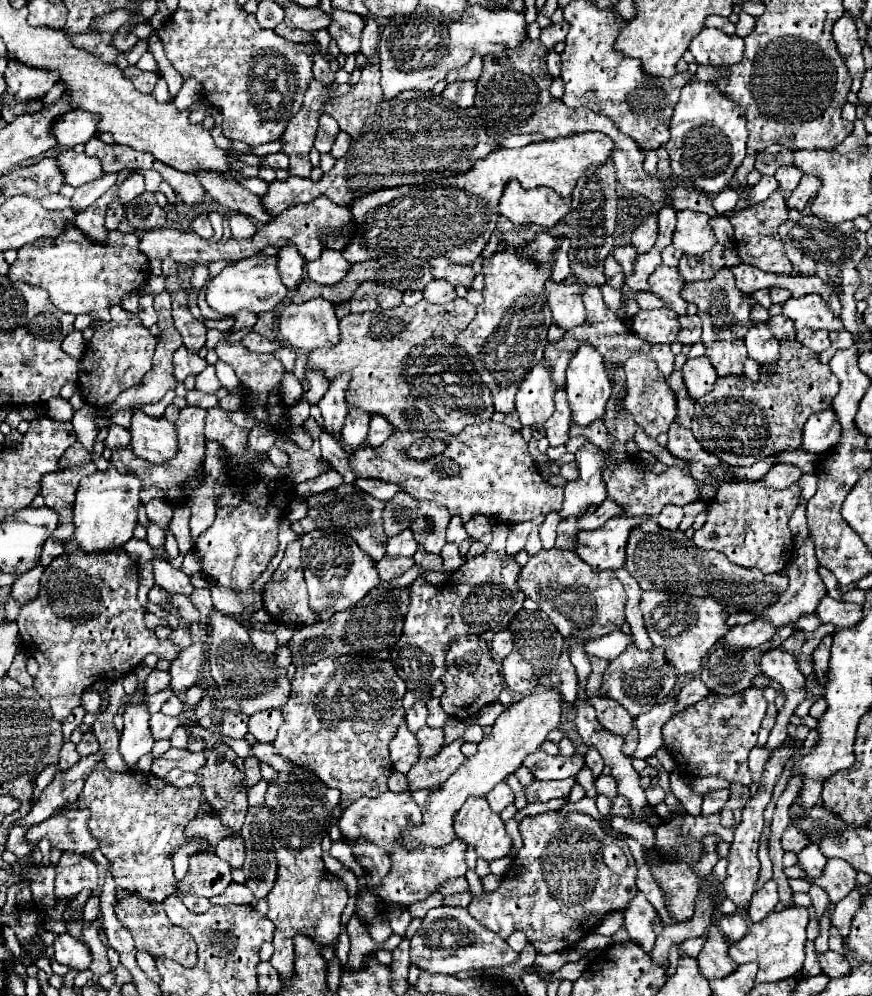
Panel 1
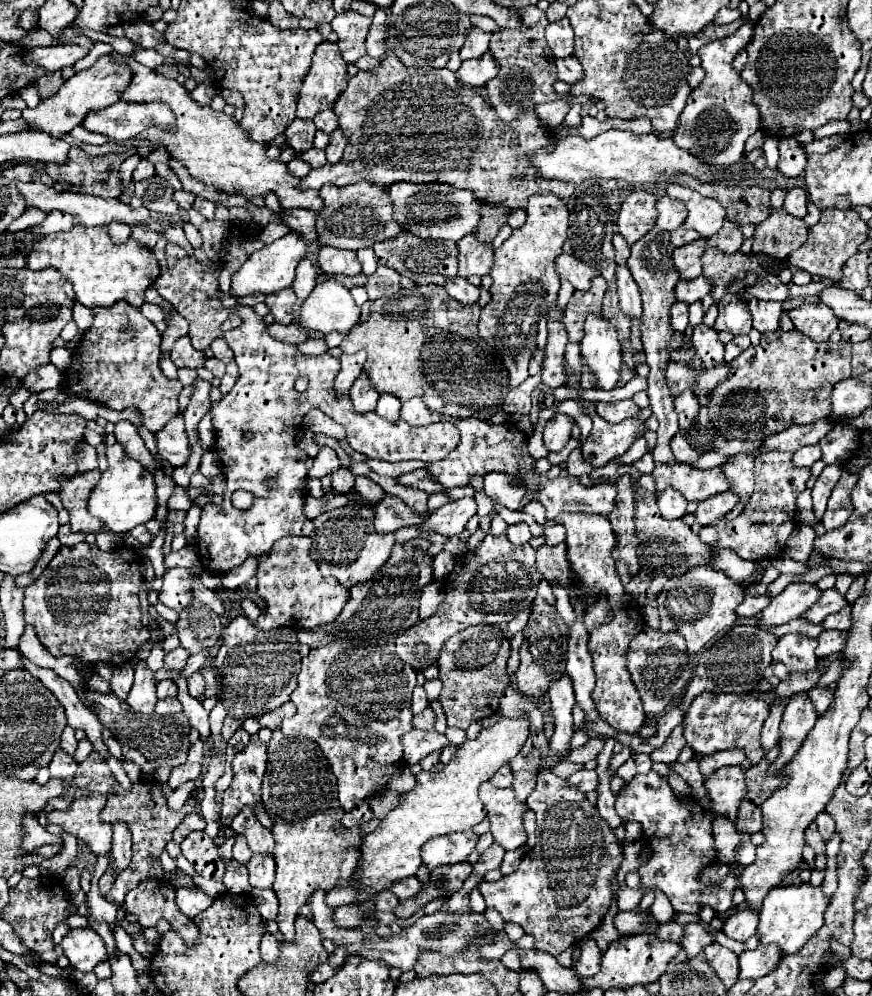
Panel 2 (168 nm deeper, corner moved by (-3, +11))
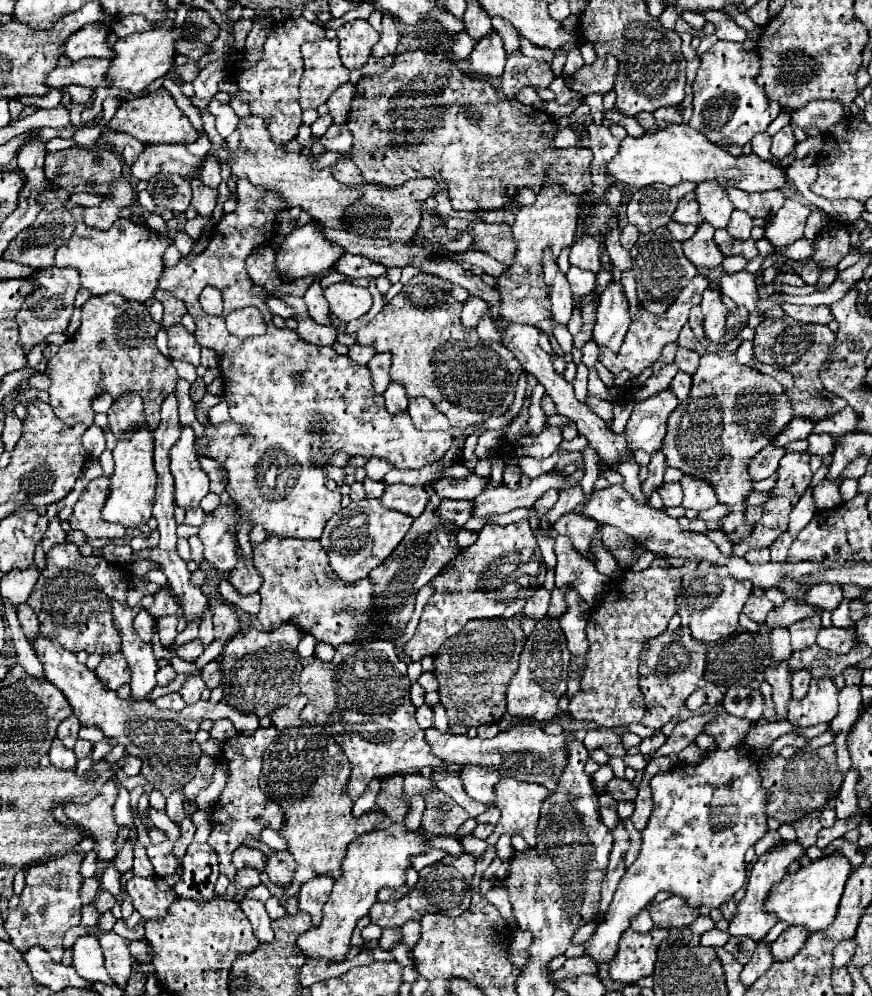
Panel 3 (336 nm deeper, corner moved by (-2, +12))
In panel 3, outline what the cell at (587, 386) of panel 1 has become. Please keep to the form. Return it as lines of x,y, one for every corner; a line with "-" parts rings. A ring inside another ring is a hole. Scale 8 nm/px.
611,282
599,298
595,310
595,328
593,328
593,342
601,348
611,348
613,352
619,350
623,344
623,336
631,324
629,318
629,304
623,294
621,284

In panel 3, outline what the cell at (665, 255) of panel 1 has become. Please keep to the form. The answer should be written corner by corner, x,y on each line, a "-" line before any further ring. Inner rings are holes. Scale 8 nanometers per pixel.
669,222
667,228
669,228
669,232
673,234
673,238
679,240
679,242
689,240
689,238
695,234
695,230
697,230
697,226
689,226
689,224
685,226
685,224
677,224
677,222

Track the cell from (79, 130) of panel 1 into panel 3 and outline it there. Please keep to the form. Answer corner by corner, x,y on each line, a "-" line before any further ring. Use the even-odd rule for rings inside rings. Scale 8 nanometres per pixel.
159,88
157,92
151,92
143,98
123,102
107,124
107,128
113,132
129,134
143,144
185,144
199,138
199,132
191,126
189,118
177,108
173,96
165,88

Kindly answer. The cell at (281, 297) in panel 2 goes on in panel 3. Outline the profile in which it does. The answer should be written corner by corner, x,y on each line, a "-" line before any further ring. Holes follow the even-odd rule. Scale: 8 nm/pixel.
263,244
263,246
255,248
249,254
249,258
247,258
249,276
253,278
253,282
257,286
267,288
267,292
271,292
271,296
275,296
275,298
303,296
305,288
313,282
313,278
301,278
301,280
293,280
293,282
283,282
281,278
277,278
275,270
277,268
275,268
271,244

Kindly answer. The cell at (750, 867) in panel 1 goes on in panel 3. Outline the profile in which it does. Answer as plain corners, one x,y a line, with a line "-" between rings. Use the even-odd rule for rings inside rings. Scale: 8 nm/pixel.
799,670
793,674
791,680
791,688
793,688
793,700
803,700
807,696
807,688
809,688
811,676
807,670

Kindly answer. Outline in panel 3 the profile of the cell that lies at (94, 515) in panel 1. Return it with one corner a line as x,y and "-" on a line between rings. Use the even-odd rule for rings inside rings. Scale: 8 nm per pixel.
141,426
137,432
129,436
117,438
117,446
113,448
115,472
109,478
109,496
101,510
103,520
117,522
127,530
135,530
141,524
147,524
151,518
151,508
155,500
155,468
153,468
153,434

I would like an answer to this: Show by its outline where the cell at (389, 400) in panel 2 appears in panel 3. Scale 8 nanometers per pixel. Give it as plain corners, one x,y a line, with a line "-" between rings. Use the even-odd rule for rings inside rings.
391,382
391,384
387,386
383,398
385,398
385,408
387,408
387,412
391,412
391,414
401,414
401,412
407,410
409,400
407,400
405,388
403,388
401,384

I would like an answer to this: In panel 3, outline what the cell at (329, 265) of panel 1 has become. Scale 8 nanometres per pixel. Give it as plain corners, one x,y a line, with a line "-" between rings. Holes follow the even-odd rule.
345,254
341,256
341,260
337,260
337,272
347,274
351,278
371,278
371,276
381,276
387,274
387,268
381,264
371,262
365,256
353,256
353,254

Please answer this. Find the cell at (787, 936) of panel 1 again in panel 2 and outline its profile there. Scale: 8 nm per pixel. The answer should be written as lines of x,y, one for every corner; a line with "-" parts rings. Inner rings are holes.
802,883
800,887
774,887
762,901
760,925
756,935
760,935
760,943
776,943
778,947
782,947
784,955
792,955
802,949
802,945
806,945
812,935
820,931
828,905
830,897
826,897
820,887
812,887
810,883

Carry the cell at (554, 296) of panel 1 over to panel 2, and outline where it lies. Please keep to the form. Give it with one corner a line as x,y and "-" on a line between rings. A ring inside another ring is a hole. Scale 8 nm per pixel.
562,253
556,261
556,271
562,279
568,279
574,289
588,289
590,287
590,279
594,275
598,275
598,269
580,261
578,257
572,257
572,255
566,255

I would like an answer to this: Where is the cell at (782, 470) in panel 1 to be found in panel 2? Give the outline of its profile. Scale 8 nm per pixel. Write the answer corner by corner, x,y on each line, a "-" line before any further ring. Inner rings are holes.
808,445
808,447
802,447
794,453
794,465
798,467
812,467
814,461
818,461
822,457
820,453
820,445

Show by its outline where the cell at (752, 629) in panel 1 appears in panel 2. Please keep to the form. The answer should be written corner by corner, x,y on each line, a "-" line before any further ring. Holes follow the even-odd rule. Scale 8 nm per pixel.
790,583
778,597
772,599
770,607
766,607
756,621
764,621
766,625
782,625
790,619
800,619
802,613
806,613
806,609
810,609
820,597
822,591
816,585

